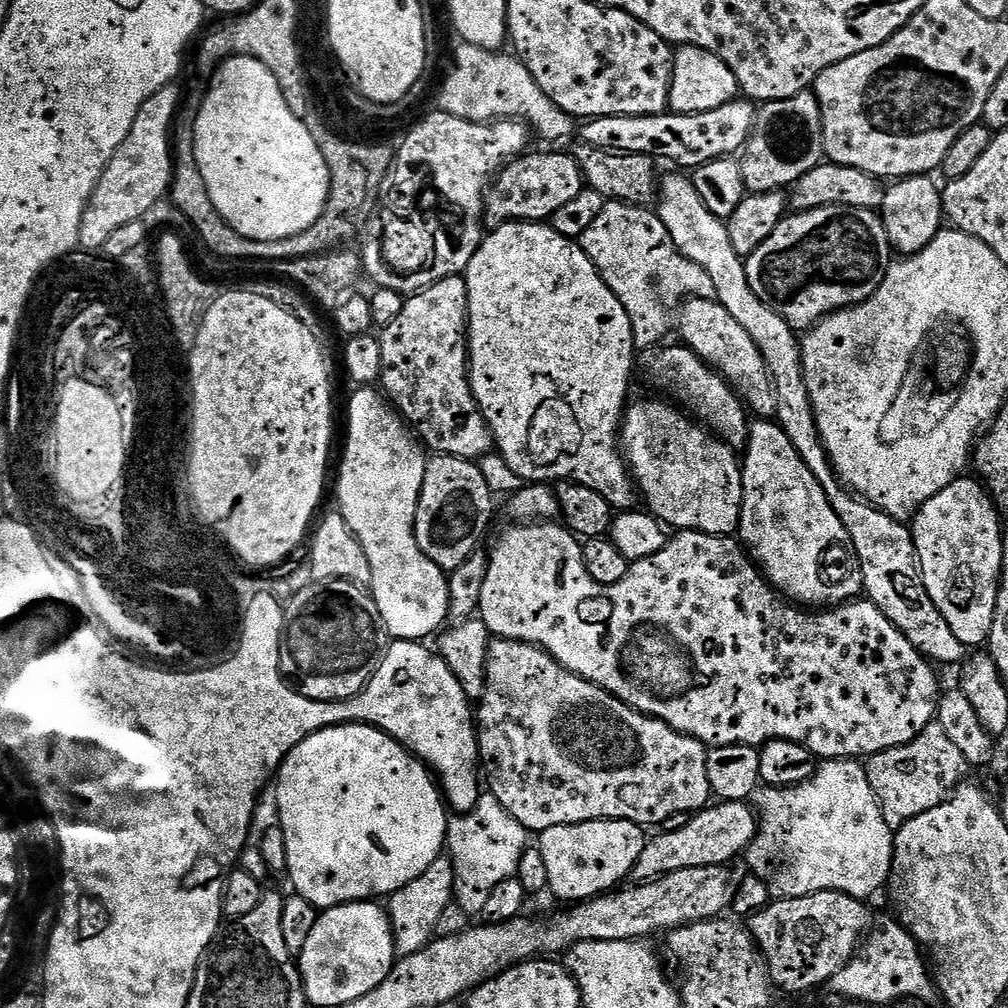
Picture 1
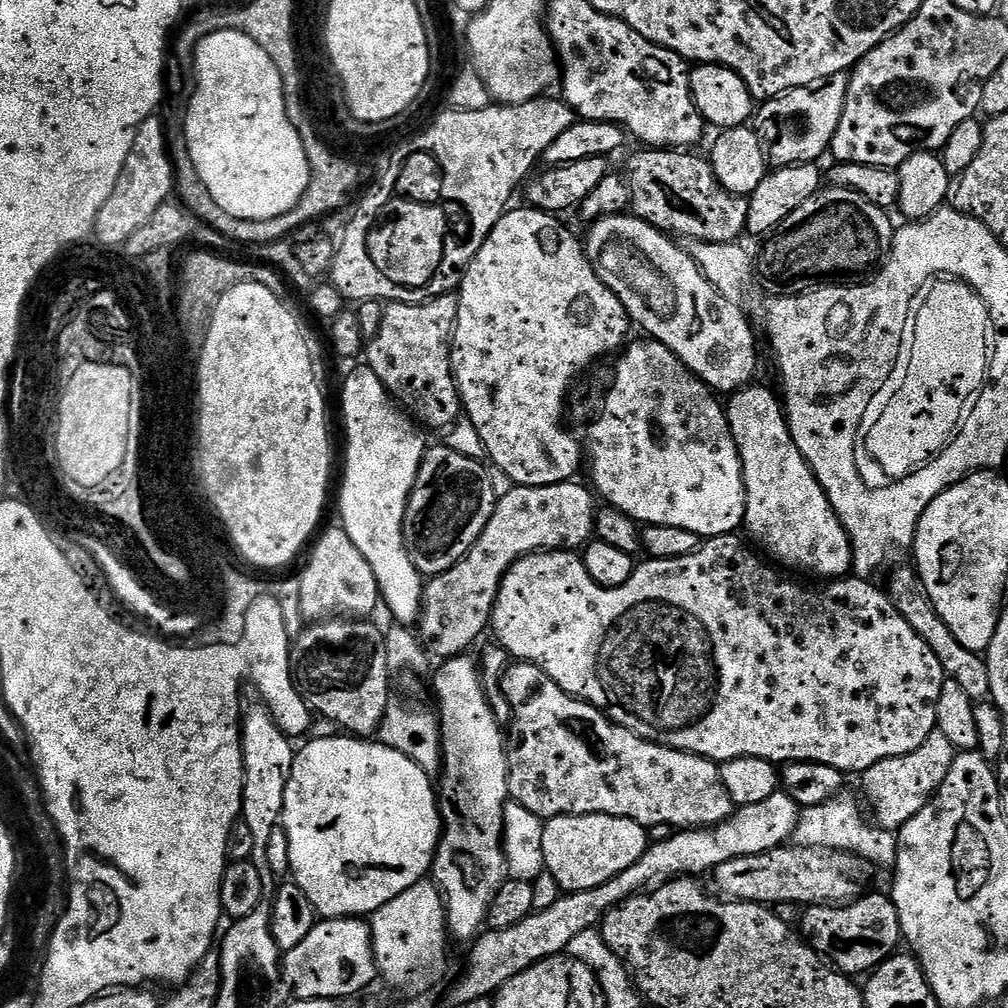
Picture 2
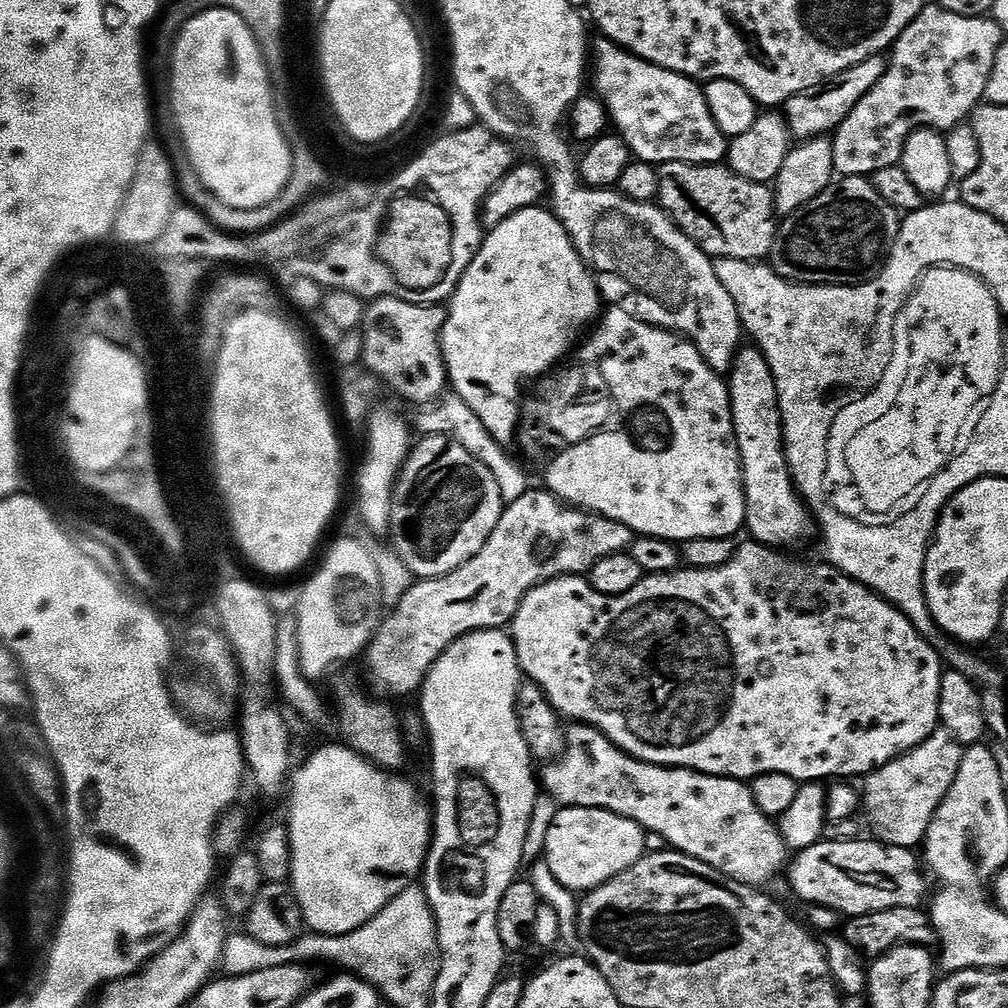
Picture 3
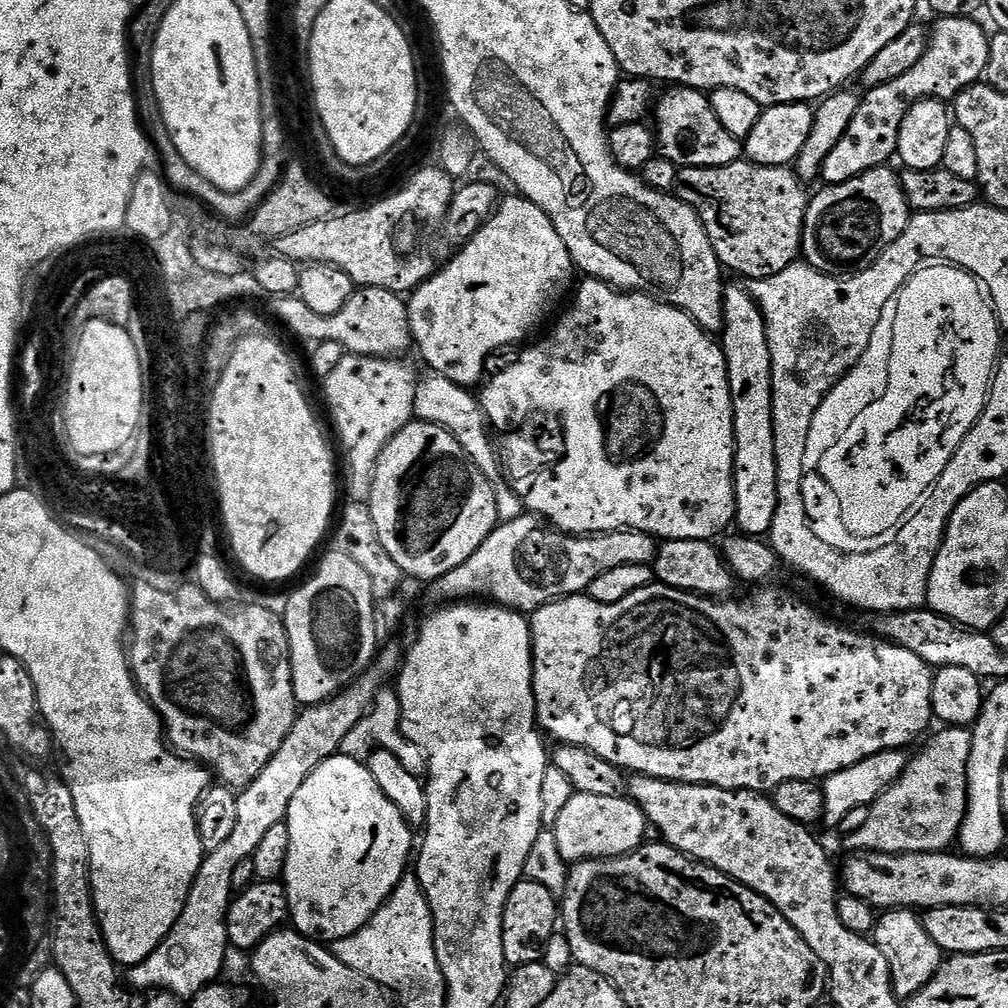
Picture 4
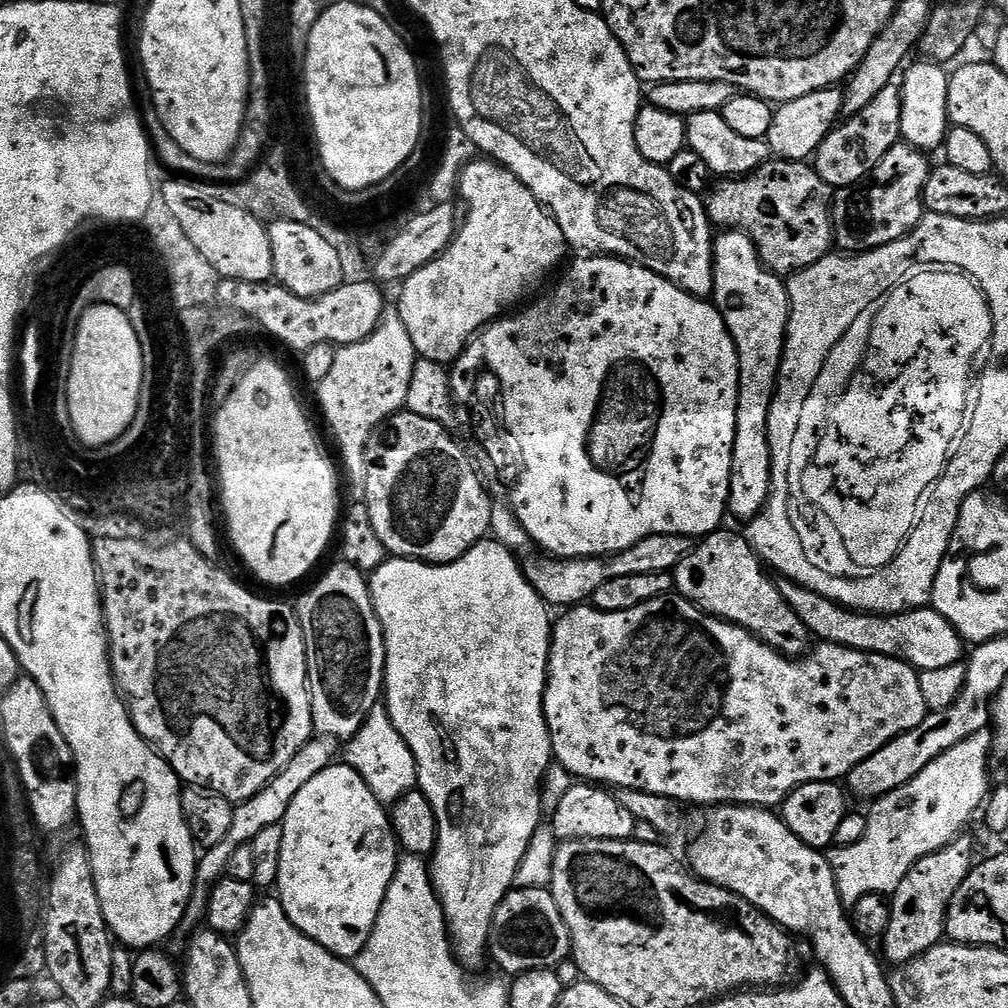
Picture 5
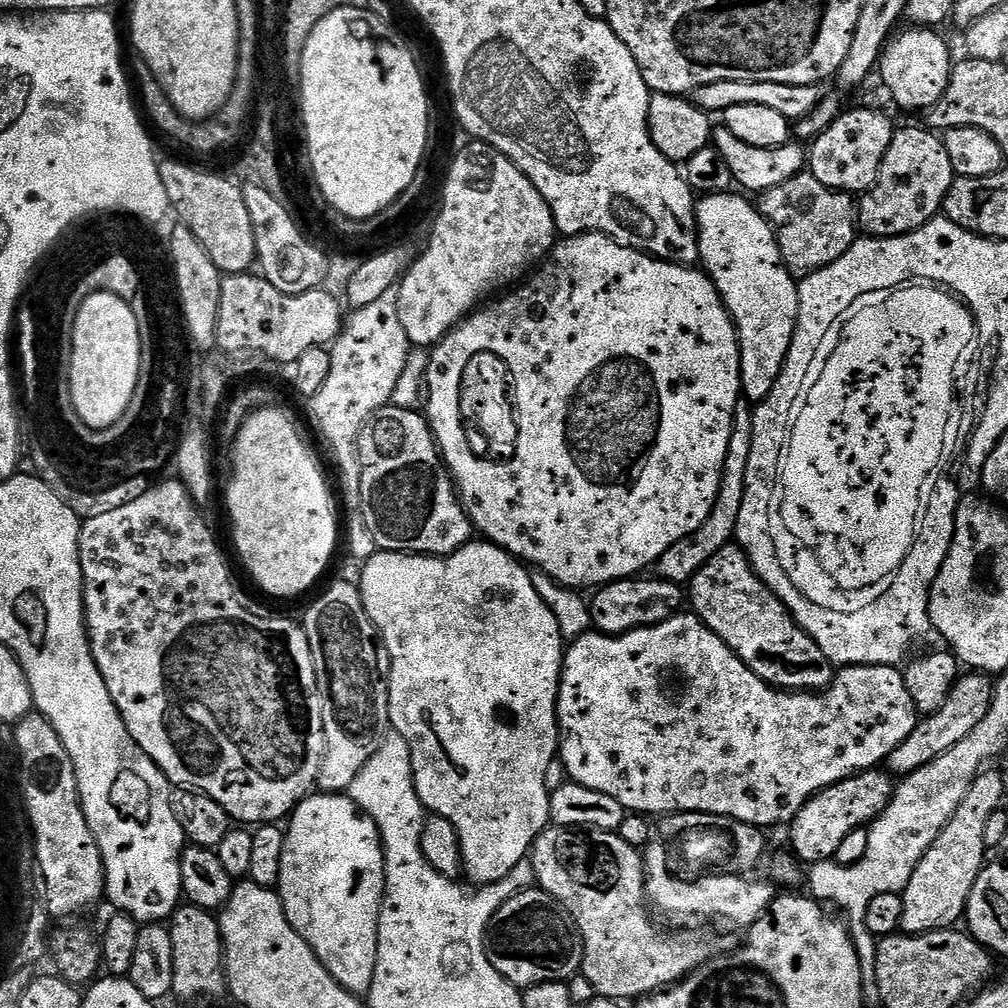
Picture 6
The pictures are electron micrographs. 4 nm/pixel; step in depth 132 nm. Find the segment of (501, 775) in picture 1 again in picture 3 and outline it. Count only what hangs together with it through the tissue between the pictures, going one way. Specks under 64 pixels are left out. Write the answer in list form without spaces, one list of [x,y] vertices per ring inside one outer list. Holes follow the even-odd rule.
[[[573,723],[571,727],[566,732],[567,747],[564,752],[555,762],[545,763],[544,772],[542,768],[543,791],[557,805],[565,808],[601,808],[622,818],[630,818],[645,833],[657,832],[668,843],[665,845],[671,846],[675,851],[698,858],[723,876],[743,884],[768,886],[764,884],[770,883],[779,872],[781,875],[789,859],[790,849],[781,838],[773,817],[758,810],[758,802],[754,802],[752,789],[745,781],[691,772],[688,768],[663,768],[661,764],[647,764],[630,753],[623,752],[597,728],[578,723]]]

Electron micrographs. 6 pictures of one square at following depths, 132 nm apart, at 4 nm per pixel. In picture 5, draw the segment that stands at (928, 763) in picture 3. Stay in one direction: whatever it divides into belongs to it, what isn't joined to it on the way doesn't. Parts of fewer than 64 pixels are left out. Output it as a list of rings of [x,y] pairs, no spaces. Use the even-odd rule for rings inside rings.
[[[985,730],[966,738],[966,742],[958,742],[958,746],[950,746],[946,754],[938,754],[922,774],[910,778],[906,786],[898,786],[898,790],[890,790],[880,800],[871,805],[872,812],[867,813],[868,825],[866,834],[853,844],[841,844],[827,853],[830,866],[834,870],[836,885],[840,891],[840,900],[846,906],[854,905],[858,898],[866,894],[882,892],[891,894],[906,878],[908,871],[922,858],[942,850],[949,842],[965,831],[968,819],[981,811],[990,792],[988,786],[988,756],[992,746],[991,731]]]

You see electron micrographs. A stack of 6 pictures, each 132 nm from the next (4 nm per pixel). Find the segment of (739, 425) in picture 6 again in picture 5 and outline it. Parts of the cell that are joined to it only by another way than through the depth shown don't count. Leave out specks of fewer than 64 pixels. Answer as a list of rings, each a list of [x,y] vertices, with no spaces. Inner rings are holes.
[[[654,534],[650,538],[642,538],[630,550],[615,552],[612,556],[585,556],[574,560],[557,558],[551,554],[529,555],[523,561],[524,577],[532,583],[534,590],[549,606],[580,606],[591,601],[594,590],[610,578],[627,578],[629,574],[662,574],[675,573],[678,562],[686,558],[694,547],[691,536],[675,536],[674,534]],[[532,556],[532,557],[531,557]]]

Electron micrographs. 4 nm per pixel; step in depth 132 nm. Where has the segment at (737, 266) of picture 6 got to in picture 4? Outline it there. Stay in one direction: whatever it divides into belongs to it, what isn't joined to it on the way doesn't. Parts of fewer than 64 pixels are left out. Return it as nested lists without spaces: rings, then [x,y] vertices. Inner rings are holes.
[[[725,287],[724,290],[724,330],[722,333],[722,347],[726,366],[728,367],[728,381],[730,382],[730,394],[732,395],[732,413],[734,414],[734,434],[736,435],[736,457],[734,458],[734,490],[736,491],[736,518],[735,523],[740,524],[739,531],[745,536],[763,537],[771,533],[774,514],[776,513],[776,447],[774,446],[774,422],[772,421],[772,355],[770,354],[770,342],[768,341],[768,323],[764,321],[764,315],[747,287]]]

